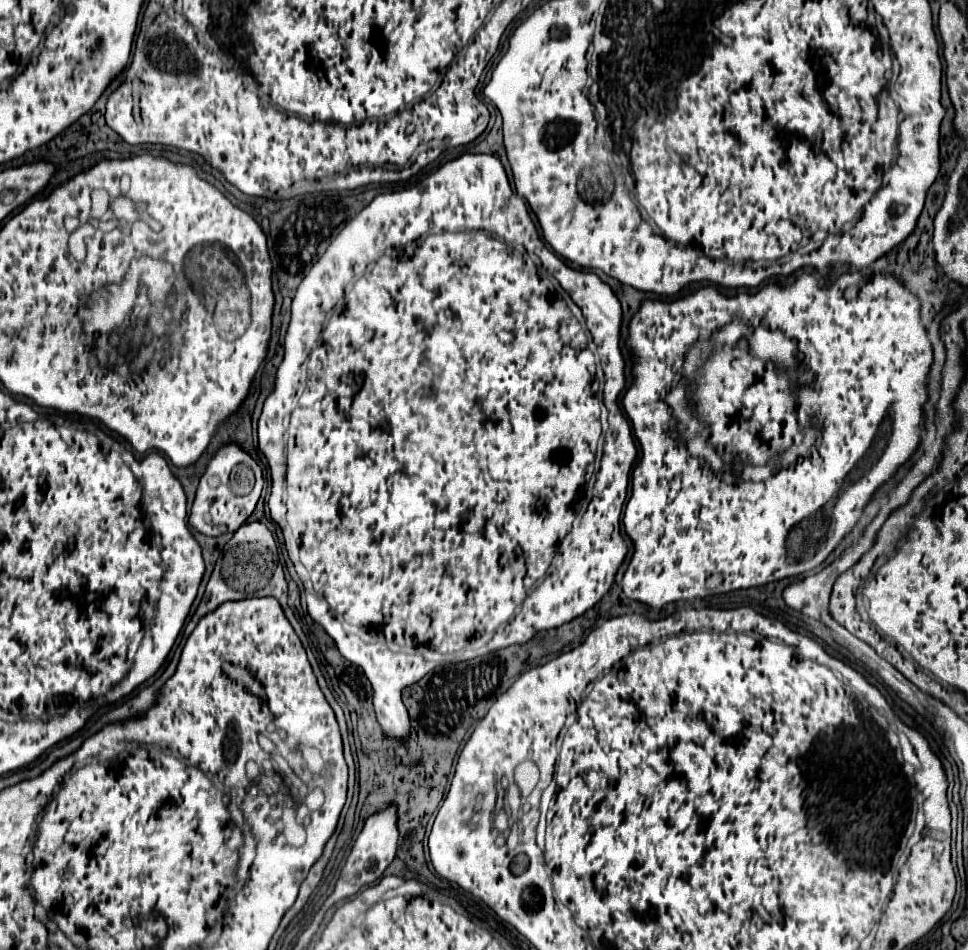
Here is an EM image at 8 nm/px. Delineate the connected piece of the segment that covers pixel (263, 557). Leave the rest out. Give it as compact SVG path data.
M259 521L245 523L227 541L223 555L217 561L215 571L211 573L211 579L205 587L205 597L201 601L201 607L197 609L197 615L205 615L225 601L239 601L249 597L275 597L283 607L287 603L287 583L283 575L283 565L279 563L277 543L271 531Z

